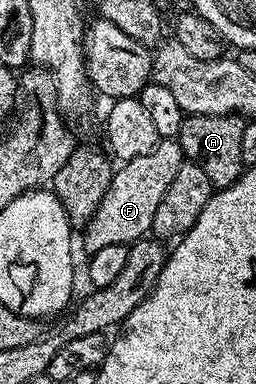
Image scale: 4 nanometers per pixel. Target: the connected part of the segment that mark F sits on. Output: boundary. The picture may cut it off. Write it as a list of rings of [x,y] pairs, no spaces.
[[[160,139],[148,155],[136,155],[136,159],[121,162],[113,170],[110,186],[100,207],[84,226],[87,250],[109,245],[129,247],[135,241],[143,240],[153,230],[156,207],[160,207],[164,191],[172,187],[172,179],[176,179],[176,171],[180,171],[183,163],[184,154],[176,139]]]

